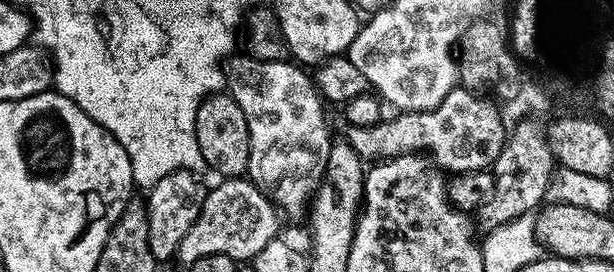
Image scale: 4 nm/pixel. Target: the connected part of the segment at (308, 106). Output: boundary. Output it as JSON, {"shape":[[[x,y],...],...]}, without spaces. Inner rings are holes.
{"shape":[[[232,54],[223,64],[226,91],[241,106],[249,126],[249,162],[246,175],[271,197],[284,217],[299,220],[308,215],[312,196],[323,180],[333,143],[327,129],[325,107],[315,81],[298,63],[265,62],[246,54]]]}

